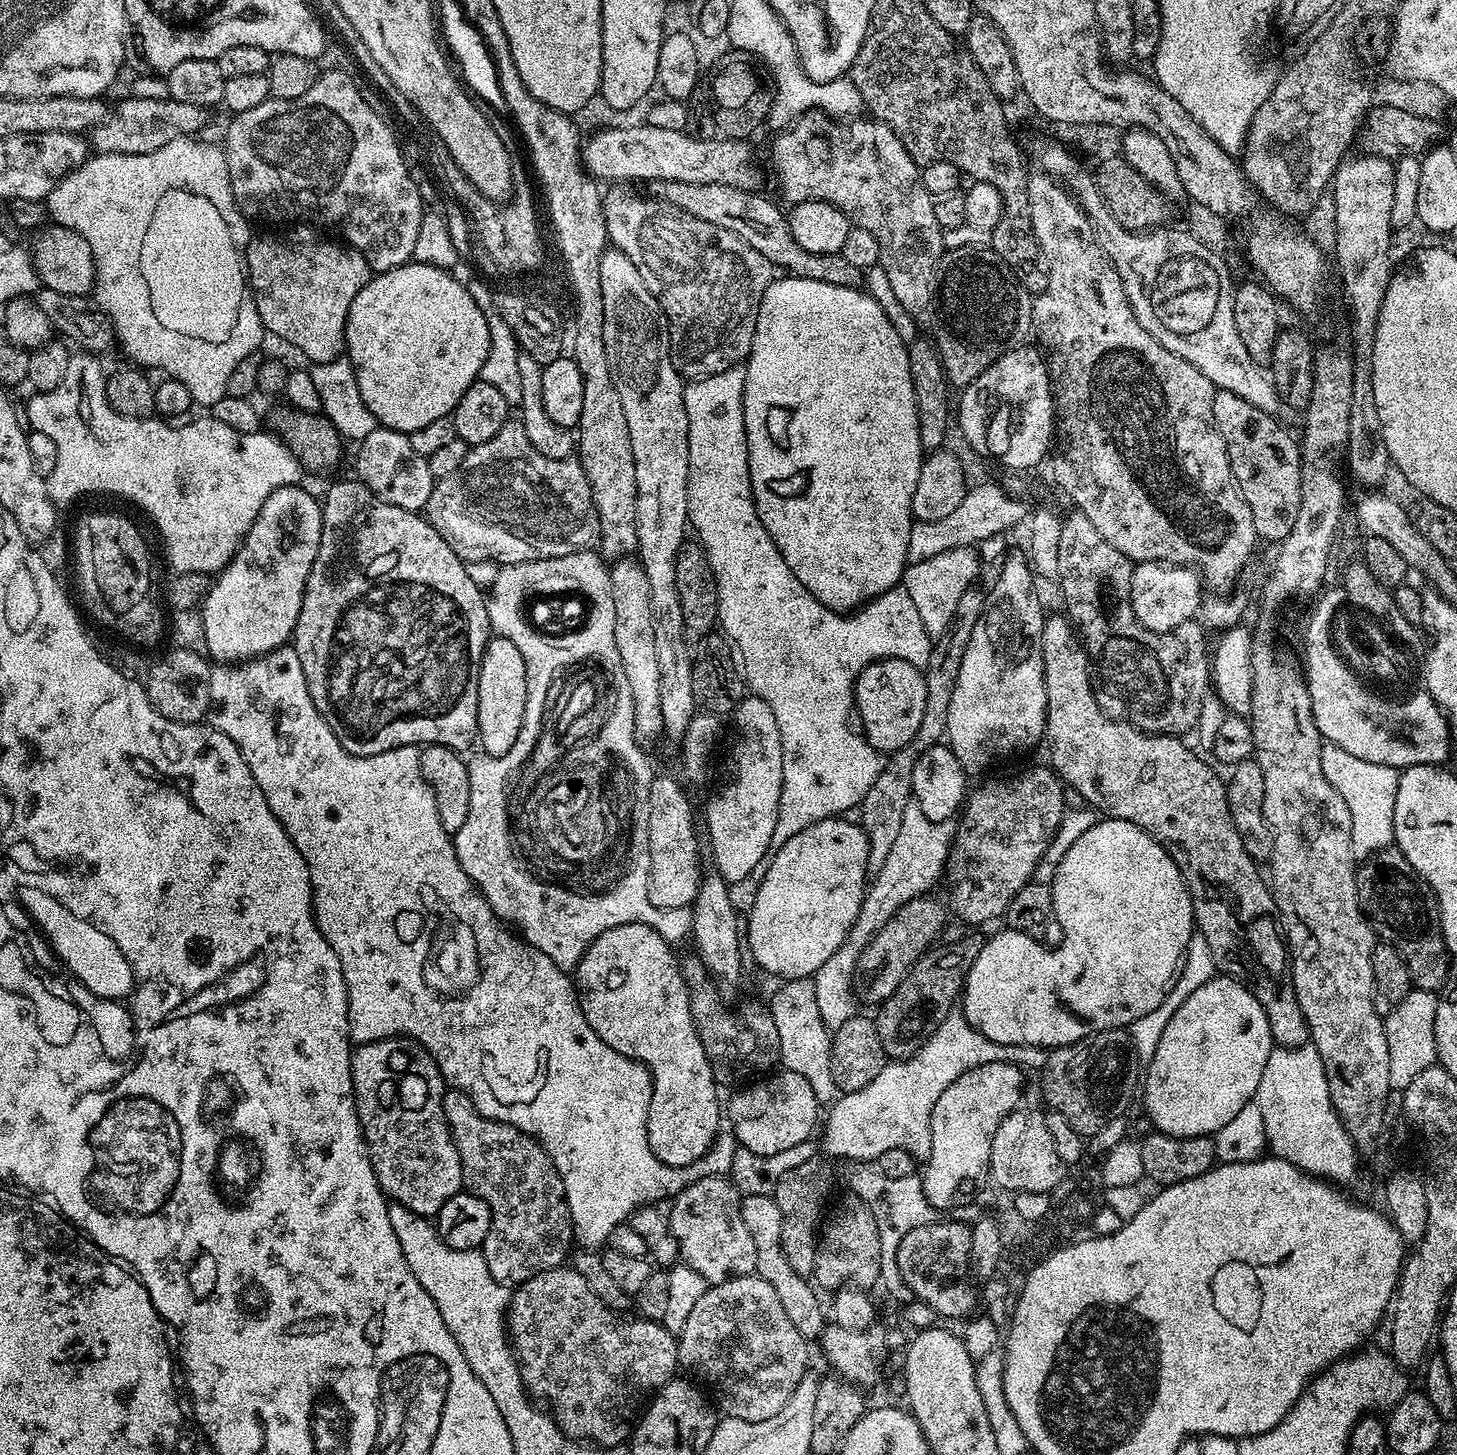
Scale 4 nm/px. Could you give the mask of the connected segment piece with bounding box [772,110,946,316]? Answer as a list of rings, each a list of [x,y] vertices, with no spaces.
[[[819,110],[805,112],[803,116],[792,121],[790,126],[785,126],[775,133],[776,137],[772,140],[772,164],[776,167],[776,176],[780,179],[780,192],[784,195],[783,203],[791,206],[801,204],[807,200],[821,200],[827,204],[832,204],[835,208],[840,208],[842,214],[848,216],[849,221],[855,227],[862,230],[870,230],[874,238],[878,238],[878,250],[880,251],[879,267],[884,268],[884,276],[888,279],[888,288],[892,291],[892,296],[909,312],[912,316],[920,316],[923,312],[933,311],[934,301],[938,291],[938,269],[941,267],[944,256],[944,236],[945,229],[940,227],[938,218],[934,218],[934,206],[936,200],[928,193],[924,185],[921,165],[910,158],[906,146],[894,134],[894,130],[888,124],[875,118],[868,120],[852,120],[849,124],[839,124],[839,119],[833,118],[829,113]]]

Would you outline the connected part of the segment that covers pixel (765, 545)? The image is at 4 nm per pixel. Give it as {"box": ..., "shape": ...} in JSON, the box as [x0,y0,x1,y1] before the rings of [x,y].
{"box":[684,366,934,848],"shape":[[[737,366],[726,370],[722,374],[707,376],[701,380],[694,380],[684,385],[684,405],[686,406],[686,418],[688,419],[688,523],[691,531],[696,531],[699,543],[704,545],[706,559],[709,569],[714,573],[714,583],[716,586],[716,615],[718,617],[718,628],[724,631],[725,641],[736,641],[736,652],[740,652],[740,664],[752,664],[752,668],[744,668],[744,676],[752,672],[752,687],[756,688],[758,698],[770,706],[770,710],[776,708],[774,722],[778,722],[778,734],[782,742],[782,794],[780,795],[780,805],[778,806],[778,826],[774,826],[774,838],[772,848],[781,848],[794,834],[806,830],[823,820],[830,820],[839,817],[841,814],[848,814],[848,811],[859,809],[860,803],[866,798],[870,786],[878,778],[882,767],[881,753],[876,751],[876,747],[869,743],[866,736],[859,731],[856,732],[848,725],[855,709],[855,688],[858,677],[869,665],[879,660],[908,660],[917,666],[927,665],[934,655],[933,637],[929,636],[924,629],[922,618],[918,614],[918,606],[910,598],[910,594],[902,586],[883,592],[874,600],[869,600],[855,614],[841,614],[839,611],[828,608],[818,598],[814,598],[804,589],[802,582],[798,582],[796,575],[786,566],[782,554],[776,549],[776,544],[770,538],[766,526],[762,526],[762,518],[758,518],[756,509],[756,499],[752,497],[752,483],[748,473],[748,443],[746,442],[746,430],[744,429],[744,383],[746,374],[744,368]]]}

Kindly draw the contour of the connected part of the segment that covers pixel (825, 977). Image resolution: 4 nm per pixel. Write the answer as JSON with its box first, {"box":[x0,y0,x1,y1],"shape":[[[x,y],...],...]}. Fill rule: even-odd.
{"box":[812,799,955,1032],"shape":[[[913,799],[906,804],[897,840],[893,843],[882,866],[877,869],[865,893],[862,910],[850,928],[850,934],[843,940],[842,946],[818,968],[812,977],[815,982],[818,1012],[829,1031],[835,1032],[856,1014],[855,1006],[858,1002],[854,983],[858,958],[873,937],[880,932],[882,926],[902,905],[918,896],[927,895],[929,893],[927,891],[939,880],[941,871],[945,864],[947,866],[951,855],[955,829],[952,820],[934,822],[933,819],[926,818],[926,814],[922,813],[922,808],[918,806],[916,800]]]}

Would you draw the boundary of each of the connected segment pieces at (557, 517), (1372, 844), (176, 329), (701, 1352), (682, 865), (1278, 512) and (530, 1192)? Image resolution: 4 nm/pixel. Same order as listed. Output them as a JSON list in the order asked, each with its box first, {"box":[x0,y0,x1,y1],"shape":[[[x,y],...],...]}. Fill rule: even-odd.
[{"box":[426,418,600,566],"shape":[[[509,418],[490,442],[471,445],[458,470],[433,483],[426,518],[461,560],[495,560],[500,566],[583,552],[591,549],[600,535],[600,519],[590,482],[579,459],[559,460],[538,454],[530,446],[523,424],[516,418]]]},{"box":[1320,743,1400,858],"shape":[[[1325,743],[1321,747],[1320,757],[1322,758],[1322,774],[1326,774],[1326,782],[1330,782],[1330,786],[1334,786],[1338,794],[1342,794],[1342,802],[1350,806],[1352,848],[1357,857],[1367,858],[1372,853],[1389,847],[1394,840],[1392,819],[1400,772],[1390,766],[1362,762],[1362,758],[1354,758],[1354,754],[1346,754],[1346,750],[1330,743]]]},{"box":[46,136,266,406],"shape":[[[183,136],[174,142],[166,142],[166,146],[158,146],[150,154],[96,154],[85,159],[84,163],[71,169],[50,190],[46,198],[46,212],[61,228],[72,228],[90,246],[93,258],[96,259],[96,282],[94,297],[100,305],[99,311],[112,321],[115,332],[115,343],[118,348],[129,356],[133,365],[141,369],[157,368],[167,379],[182,382],[186,390],[190,390],[193,401],[197,405],[211,406],[226,395],[226,382],[230,382],[230,374],[234,366],[246,358],[246,354],[257,351],[266,337],[266,329],[260,320],[255,302],[252,301],[252,290],[248,286],[246,265],[244,263],[245,249],[248,247],[250,231],[249,221],[243,212],[236,207],[236,199],[230,186],[230,174],[226,166],[223,147],[207,144],[204,138]]]},{"box":[677,1274,810,1422],"shape":[[[753,1274],[750,1276],[736,1276],[734,1279],[727,1280],[724,1283],[711,1285],[706,1294],[702,1294],[701,1298],[698,1298],[697,1305],[690,1310],[686,1326],[679,1333],[677,1348],[679,1350],[679,1358],[677,1360],[679,1367],[683,1371],[685,1369],[690,1372],[688,1374],[697,1383],[706,1384],[712,1390],[712,1392],[710,1391],[711,1401],[724,1416],[740,1418],[742,1421],[748,1422],[764,1422],[769,1418],[774,1418],[782,1410],[782,1407],[786,1406],[786,1402],[790,1400],[790,1395],[797,1388],[798,1382],[805,1379],[810,1344],[795,1329],[794,1322],[791,1322],[790,1318],[787,1317],[786,1310],[783,1309],[782,1302],[779,1301],[778,1294],[774,1291],[774,1286],[771,1286],[770,1282],[766,1282],[761,1276]]]},{"box":[648,774,702,910],"shape":[[[660,774],[653,775],[652,781],[650,782],[650,788],[648,790],[648,802],[650,804],[650,826],[648,827],[648,837],[650,838],[650,874],[648,875],[648,888],[650,902],[661,910],[669,910],[668,908],[684,908],[687,909],[689,905],[695,901],[696,892],[700,888],[700,877],[702,875],[702,867],[700,868],[700,844],[702,848],[702,840],[696,837],[696,820],[698,824],[698,816],[692,813],[692,806],[688,802],[688,796],[680,789],[681,781],[675,780],[672,776],[660,776]]]},{"box":[1214,391,1302,542],"shape":[[[1217,391],[1214,398],[1214,422],[1226,442],[1232,476],[1242,498],[1250,506],[1254,530],[1261,541],[1283,542],[1298,522],[1298,506],[1302,498],[1302,448],[1279,424],[1275,415],[1250,406],[1238,394]]]},{"box":[444,1091,574,1286],"shape":[[[445,1091],[444,1117],[452,1131],[452,1141],[462,1162],[463,1187],[490,1206],[492,1221],[490,1234],[486,1234],[483,1254],[490,1274],[500,1284],[519,1286],[534,1278],[539,1272],[559,1268],[565,1263],[568,1251],[574,1248],[572,1219],[564,1197],[562,1178],[550,1154],[532,1136],[509,1124],[491,1120],[477,1112],[474,1102],[464,1092]]]}]

